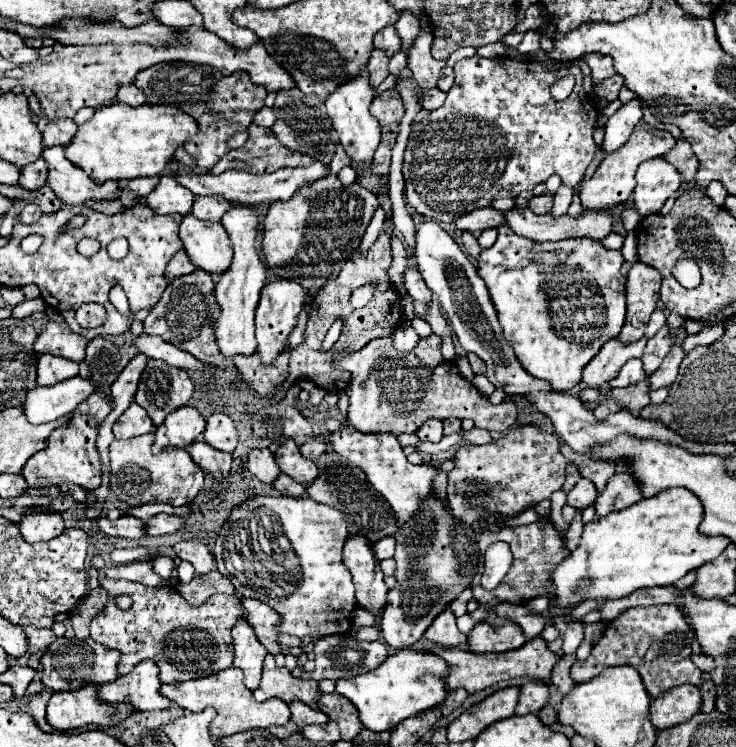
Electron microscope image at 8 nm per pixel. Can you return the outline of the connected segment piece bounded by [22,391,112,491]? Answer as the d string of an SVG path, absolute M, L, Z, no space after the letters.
M94 391L88 401L84 401L76 411L72 411L70 419L56 427L48 437L48 447L32 455L22 475L28 479L30 487L48 487L48 485L60 485L60 483L76 483L86 491L92 491L100 485L102 475L102 463L96 451L96 435L98 435L98 423L112 411L110 399L104 391Z

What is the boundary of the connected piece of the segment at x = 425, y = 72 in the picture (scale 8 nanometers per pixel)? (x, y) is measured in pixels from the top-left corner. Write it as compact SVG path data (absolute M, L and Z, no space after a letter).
M428 27L420 29L418 37L414 39L414 43L408 49L408 67L416 79L416 83L422 89L430 89L436 87L436 81L442 73L442 69L446 67L446 61L436 61L430 53L432 47L432 31Z

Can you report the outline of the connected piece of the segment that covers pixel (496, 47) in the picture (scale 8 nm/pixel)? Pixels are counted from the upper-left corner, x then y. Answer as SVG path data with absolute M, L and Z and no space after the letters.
M498 41L498 43L494 43L494 45L486 45L486 47L480 47L480 49L476 49L476 53L478 53L480 57L498 59L498 57L506 57L506 53L508 53L508 47L506 47L506 45L502 45L502 43Z

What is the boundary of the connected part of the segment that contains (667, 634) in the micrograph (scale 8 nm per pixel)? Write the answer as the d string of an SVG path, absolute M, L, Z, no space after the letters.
M652 605L652 607L634 607L620 613L606 631L600 641L592 647L592 653L584 661L576 661L570 669L570 675L576 683L586 683L596 677L600 671L612 665L630 665L634 667L648 691L654 699L668 691L672 685L700 685L702 671L690 661L692 655L692 639L694 631L684 619L684 613L676 605Z

